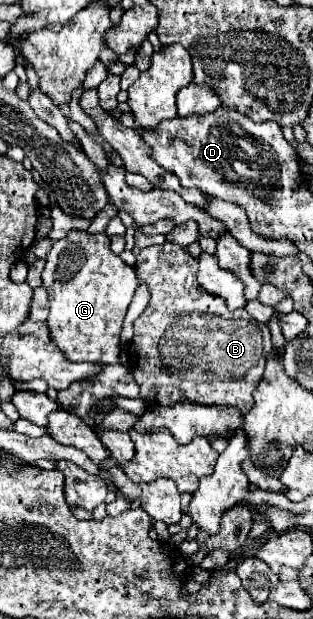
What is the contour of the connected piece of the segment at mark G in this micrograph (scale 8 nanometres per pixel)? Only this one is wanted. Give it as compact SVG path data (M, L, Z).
M88 230L68 232L66 238L54 242L42 280L50 294L50 334L66 358L120 364L120 332L138 280L134 268L110 250L110 236L106 232L90 234Z

